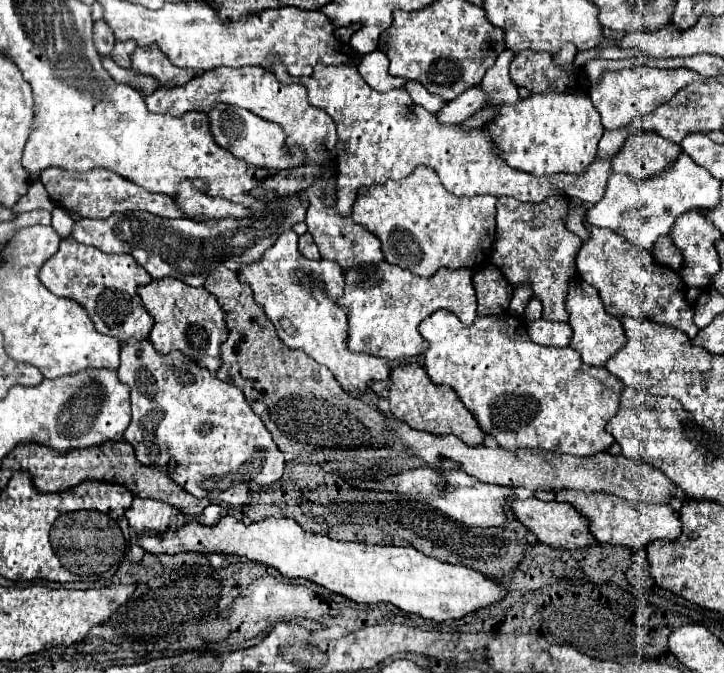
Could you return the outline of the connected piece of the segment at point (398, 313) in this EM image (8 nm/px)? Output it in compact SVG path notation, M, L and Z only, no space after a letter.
M387 261L369 265L361 271L347 271L345 293L337 303L349 309L349 349L391 361L423 355L429 345L419 335L417 327L437 309L455 313L465 325L475 321L475 291L471 277L473 269L449 271L441 267L433 277L425 279L397 265L389 265Z

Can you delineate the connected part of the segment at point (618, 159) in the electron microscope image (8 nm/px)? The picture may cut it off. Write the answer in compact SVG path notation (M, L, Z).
M639 133L629 137L621 151L613 157L613 173L623 173L635 181L645 181L671 167L681 147L657 137L655 133Z

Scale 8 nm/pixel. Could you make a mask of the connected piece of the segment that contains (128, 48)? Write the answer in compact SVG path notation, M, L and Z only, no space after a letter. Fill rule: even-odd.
M117 41L115 47L113 47L113 53L111 53L111 59L119 65L119 67L125 67L129 69L131 65L131 53L135 51L135 41Z

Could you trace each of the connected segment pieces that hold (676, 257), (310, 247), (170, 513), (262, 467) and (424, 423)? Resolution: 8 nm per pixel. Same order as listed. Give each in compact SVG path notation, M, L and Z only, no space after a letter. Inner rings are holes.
M669 235L661 237L653 249L653 257L659 265L665 265L673 271L681 269L681 253L677 253L677 247L669 241Z
M309 233L299 237L299 251L307 259L319 259L319 249L317 249L317 245L315 245L315 241L313 241L313 237Z
M135 497L133 505L125 513L129 527L137 535L163 535L169 529L181 527L183 513L167 503L155 501L155 499L141 499Z
M129 339L121 349L119 381L131 387L133 419L125 429L125 441L133 445L137 461L157 469L167 469L169 463L175 461L171 479L193 497L243 505L253 483L273 485L283 475L285 457L273 443L265 423L245 401L241 389L219 381L215 373L197 367L189 357L181 355L181 351L161 355L147 339Z
M417 363L393 369L389 379L373 383L371 391L379 397L385 397L395 419L407 423L411 429L427 431L431 435L457 435L467 445L481 445L483 439L487 437L479 429L477 419L469 413L469 409L461 405L461 399L457 397L457 393L453 393L451 389L445 389L445 385L435 385L433 381L429 381L425 369Z

